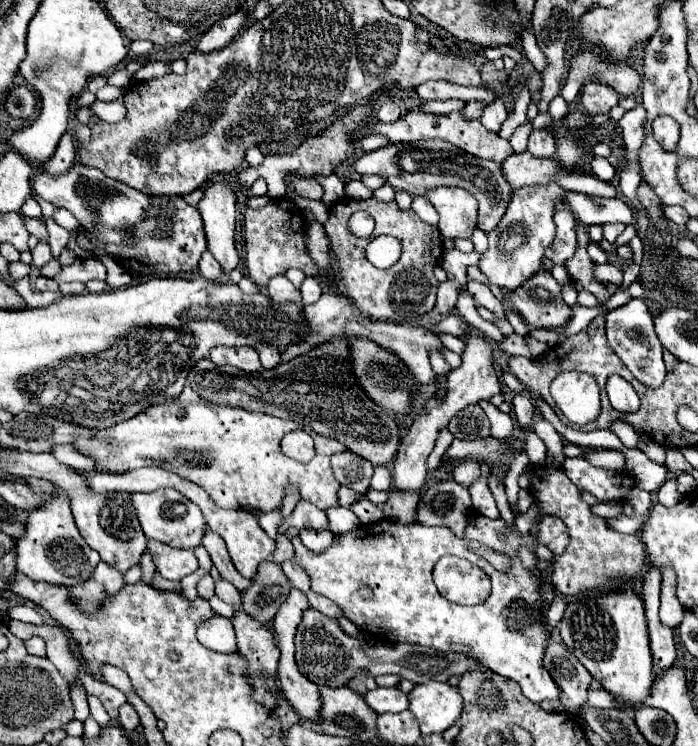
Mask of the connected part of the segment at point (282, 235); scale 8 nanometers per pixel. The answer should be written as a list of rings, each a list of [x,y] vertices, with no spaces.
[[[279,198],[279,200],[271,200],[267,206],[263,206],[259,210],[247,208],[247,212],[245,212],[245,250],[247,250],[245,266],[255,284],[265,286],[271,276],[285,274],[289,268],[299,268],[301,272],[305,272],[305,276],[313,276],[313,278],[305,278],[301,284],[299,292],[301,292],[303,304],[311,304],[311,302],[319,300],[321,284],[319,284],[319,280],[315,280],[319,270],[317,270],[317,264],[311,260],[307,246],[305,246],[305,214],[295,206],[293,200]]]

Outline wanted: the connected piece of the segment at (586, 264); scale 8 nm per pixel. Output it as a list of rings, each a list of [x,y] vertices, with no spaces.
[[[577,226],[577,252],[571,260],[565,262],[565,268],[571,276],[573,282],[581,284],[585,290],[589,290],[591,294],[595,294],[599,298],[599,302],[603,304],[605,300],[609,300],[609,290],[595,280],[593,276],[593,262],[587,254],[587,244],[589,244],[589,234],[583,226]]]

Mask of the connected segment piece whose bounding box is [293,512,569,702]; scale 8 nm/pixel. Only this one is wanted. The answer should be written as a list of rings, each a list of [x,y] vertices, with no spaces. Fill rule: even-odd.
[[[477,512],[469,514],[465,538],[457,538],[445,526],[429,528],[421,524],[399,524],[393,520],[381,520],[377,524],[359,526],[353,532],[335,534],[331,546],[319,554],[305,548],[297,536],[293,538],[295,560],[311,576],[311,590],[333,600],[353,624],[369,632],[377,642],[407,642],[439,652],[461,652],[475,658],[491,672],[515,680],[523,694],[533,702],[559,698],[559,688],[543,666],[549,630],[539,590],[543,582],[543,566],[553,564],[553,560],[565,552],[567,544],[567,526],[557,516],[545,516],[539,522],[537,534],[521,534],[515,524],[509,526],[503,518],[491,520]],[[471,540],[479,540],[485,546],[505,552],[513,560],[513,568],[507,574],[493,570],[489,562],[467,550],[467,542]],[[539,544],[547,546],[553,552],[553,558],[549,562],[537,558],[535,568],[525,568],[517,556],[519,548],[527,546],[535,552]],[[445,554],[461,556],[486,572],[493,584],[489,600],[477,606],[461,606],[445,600],[437,592],[431,580],[431,570]],[[361,586],[369,586],[373,596],[363,598],[359,594]]]

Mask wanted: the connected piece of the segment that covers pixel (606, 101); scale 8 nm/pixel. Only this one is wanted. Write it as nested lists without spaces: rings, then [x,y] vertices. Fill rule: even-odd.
[[[587,82],[581,90],[581,104],[589,116],[595,114],[607,114],[609,108],[617,106],[619,94],[613,88],[607,88],[605,84],[597,82]]]

